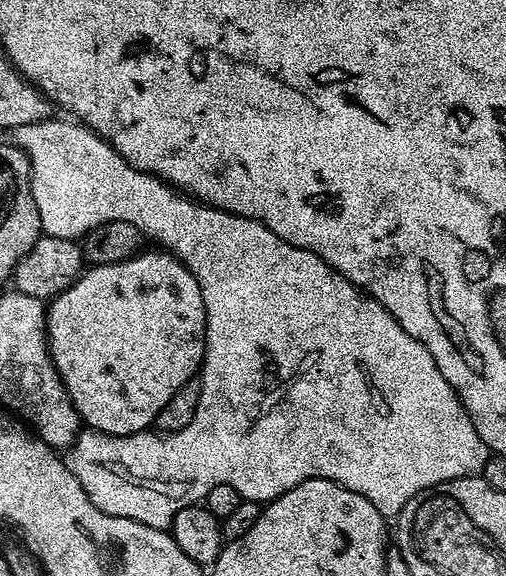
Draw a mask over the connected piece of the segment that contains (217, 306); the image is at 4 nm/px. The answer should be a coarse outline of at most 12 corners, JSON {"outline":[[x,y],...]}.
{"outline":[[177,191],[202,289],[181,431],[86,429],[102,513],[307,479],[385,517],[490,452],[427,349],[313,251]]}

